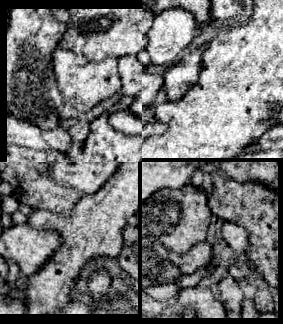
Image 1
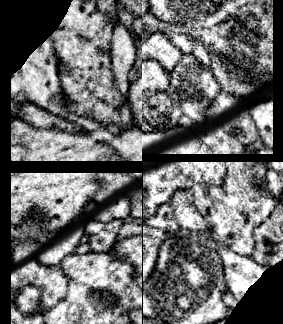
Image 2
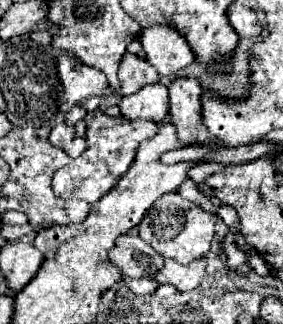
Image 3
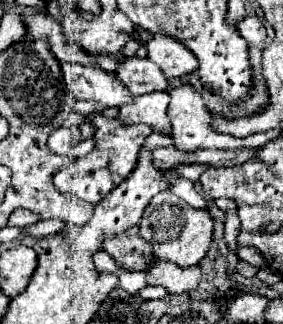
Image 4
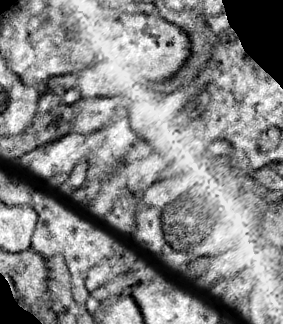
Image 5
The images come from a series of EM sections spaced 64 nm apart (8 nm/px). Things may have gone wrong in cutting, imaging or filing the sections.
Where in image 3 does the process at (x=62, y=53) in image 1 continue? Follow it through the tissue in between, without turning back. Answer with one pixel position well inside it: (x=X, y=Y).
(x=80, y=82)

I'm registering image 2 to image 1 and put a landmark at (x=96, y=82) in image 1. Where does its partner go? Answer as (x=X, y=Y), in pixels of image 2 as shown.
(x=136, y=252)

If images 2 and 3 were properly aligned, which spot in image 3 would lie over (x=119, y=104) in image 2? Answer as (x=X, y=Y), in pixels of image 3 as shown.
(x=215, y=199)

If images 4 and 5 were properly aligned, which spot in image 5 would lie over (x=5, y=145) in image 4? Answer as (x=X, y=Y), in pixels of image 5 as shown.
(x=41, y=225)

